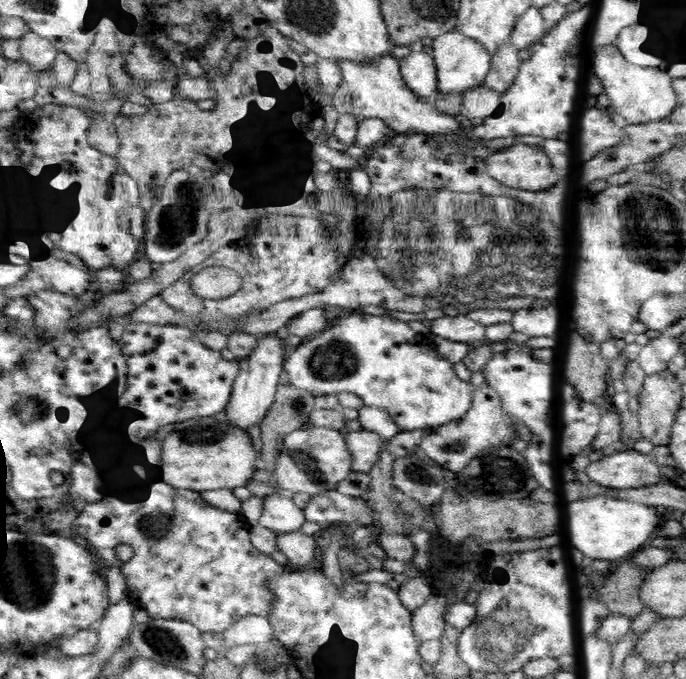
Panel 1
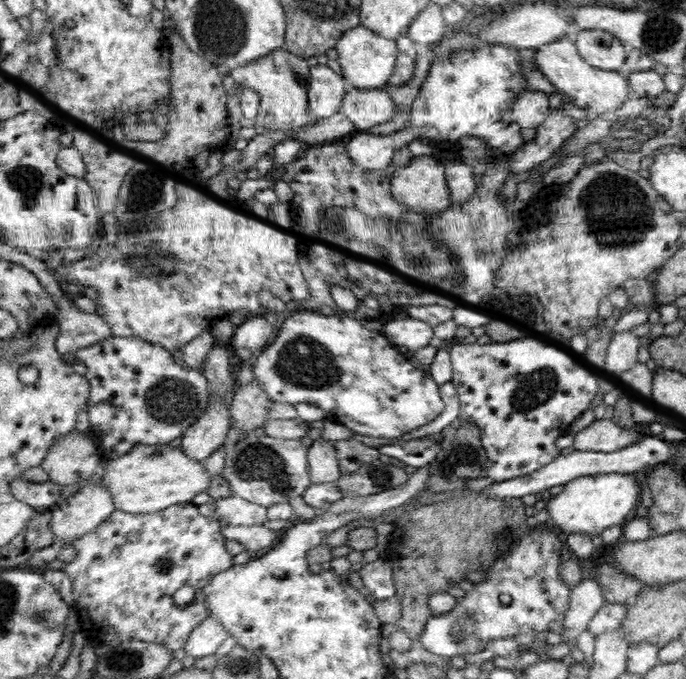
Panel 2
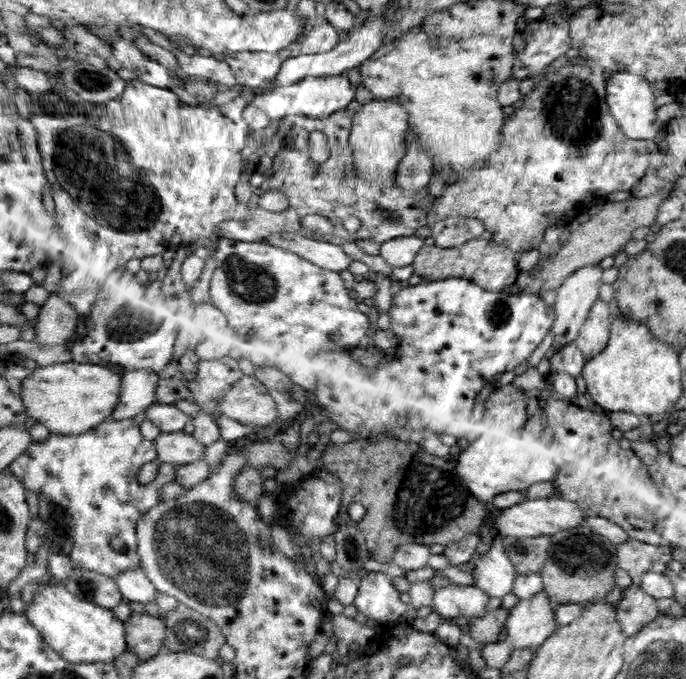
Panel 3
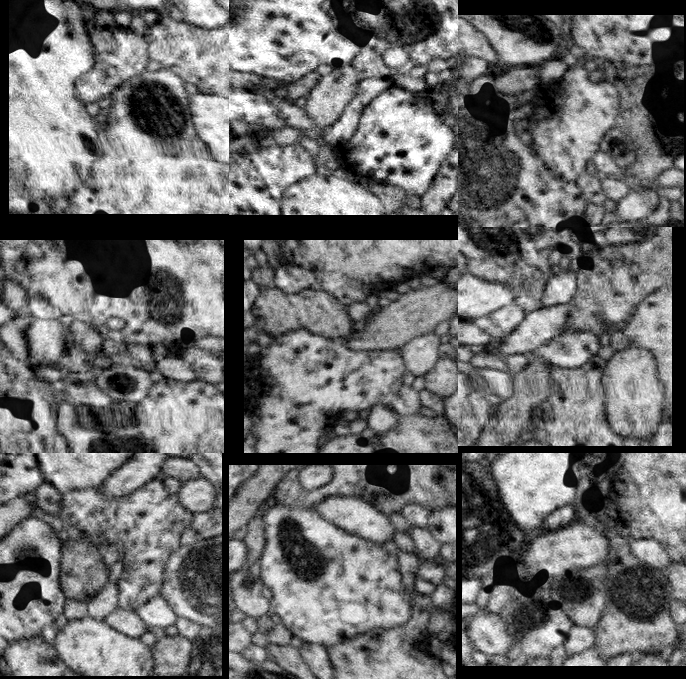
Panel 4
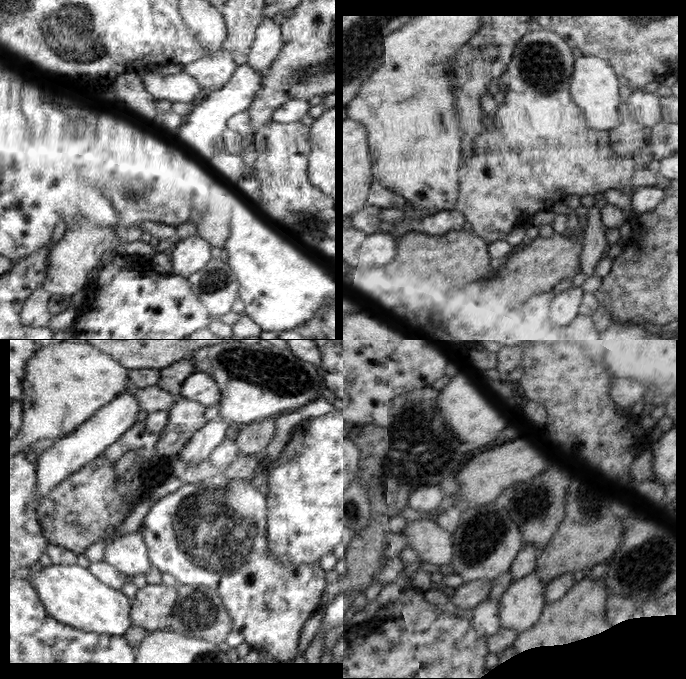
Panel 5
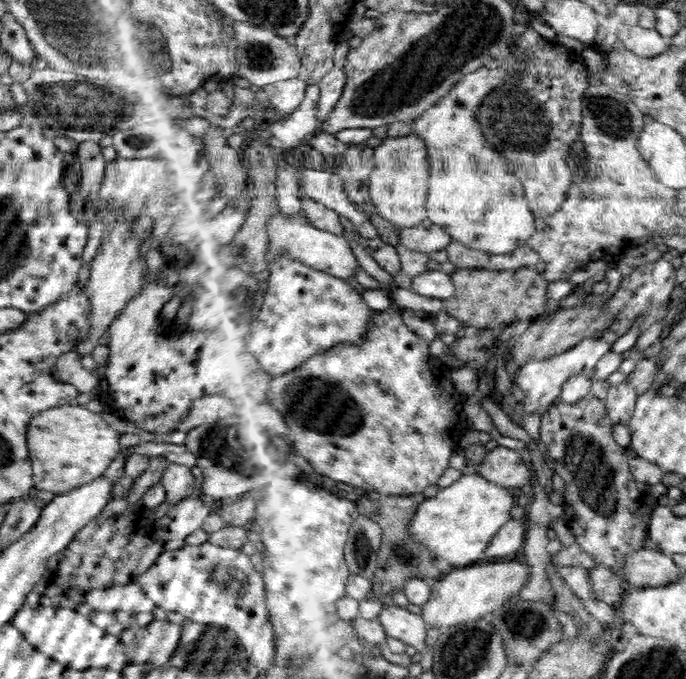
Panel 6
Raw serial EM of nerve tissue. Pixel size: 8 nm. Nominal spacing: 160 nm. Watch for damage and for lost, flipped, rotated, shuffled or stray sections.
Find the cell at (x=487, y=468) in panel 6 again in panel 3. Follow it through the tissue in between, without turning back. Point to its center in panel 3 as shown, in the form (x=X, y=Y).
(x=504, y=409)

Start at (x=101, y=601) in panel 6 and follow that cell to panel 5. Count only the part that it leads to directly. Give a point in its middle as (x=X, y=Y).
(x=130, y=555)

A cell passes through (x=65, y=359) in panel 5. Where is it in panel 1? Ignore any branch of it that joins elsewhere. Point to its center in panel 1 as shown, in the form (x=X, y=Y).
(x=204, y=454)

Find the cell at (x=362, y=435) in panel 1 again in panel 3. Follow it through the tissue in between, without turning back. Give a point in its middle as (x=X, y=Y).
(x=250, y=403)

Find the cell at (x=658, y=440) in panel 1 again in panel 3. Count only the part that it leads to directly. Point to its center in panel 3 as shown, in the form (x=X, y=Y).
(x=593, y=337)

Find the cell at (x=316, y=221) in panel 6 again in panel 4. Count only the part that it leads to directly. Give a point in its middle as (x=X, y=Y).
(x=575, y=424)

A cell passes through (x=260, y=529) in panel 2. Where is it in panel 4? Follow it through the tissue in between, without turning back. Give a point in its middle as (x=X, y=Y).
(x=199, y=495)

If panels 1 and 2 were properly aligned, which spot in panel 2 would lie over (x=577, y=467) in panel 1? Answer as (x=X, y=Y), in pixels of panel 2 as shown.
(x=578, y=438)

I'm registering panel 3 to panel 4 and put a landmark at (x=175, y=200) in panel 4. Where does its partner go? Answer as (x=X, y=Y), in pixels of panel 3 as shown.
(x=574, y=178)

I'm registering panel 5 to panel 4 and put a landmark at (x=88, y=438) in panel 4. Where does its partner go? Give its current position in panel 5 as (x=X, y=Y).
(x=62, y=116)

